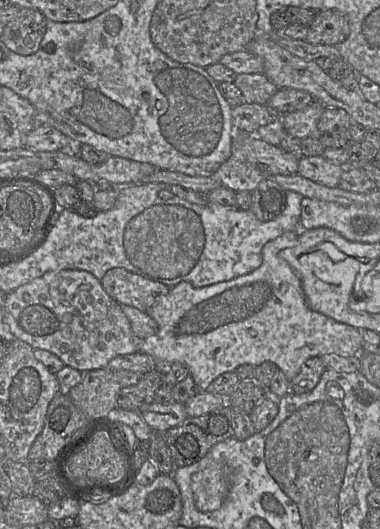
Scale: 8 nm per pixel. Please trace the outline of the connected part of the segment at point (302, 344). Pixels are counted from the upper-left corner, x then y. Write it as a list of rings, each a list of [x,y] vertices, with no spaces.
[[[300,230],[285,232],[282,235],[280,235],[279,237],[275,238],[274,240],[271,240],[268,243],[266,243],[266,245],[262,249],[262,264],[257,269],[255,269],[254,271],[252,271],[252,272],[250,272],[250,273],[248,273],[246,275],[242,275],[242,276],[236,277],[236,278],[234,278],[232,280],[229,280],[229,281],[219,282],[219,283],[212,284],[212,285],[205,286],[205,287],[194,287],[190,282],[187,282],[187,281],[182,281],[182,282],[178,283],[177,285],[171,287],[169,289],[169,291],[168,291],[168,293],[165,294],[164,296],[162,296],[154,304],[154,306],[152,306],[147,311],[148,315],[150,315],[156,321],[156,323],[158,325],[158,331],[153,336],[150,336],[150,337],[148,337],[146,339],[141,339],[141,346],[140,346],[140,349],[139,349],[138,352],[141,352],[141,353],[144,353],[144,354],[147,354],[147,355],[153,357],[155,360],[157,360],[158,362],[160,362],[161,364],[163,364],[163,366],[169,366],[170,364],[175,363],[175,362],[179,362],[179,363],[182,363],[182,364],[186,365],[187,368],[189,369],[189,374],[192,376],[194,382],[196,383],[196,385],[198,385],[200,387],[200,389],[202,391],[206,391],[206,389],[209,387],[209,385],[217,377],[219,377],[220,375],[222,375],[222,374],[224,374],[226,372],[236,371],[236,369],[239,366],[243,365],[243,364],[251,364],[253,366],[258,366],[261,363],[266,362],[266,361],[273,362],[273,363],[275,363],[279,367],[279,369],[285,374],[286,378],[289,380],[289,382],[290,382],[290,390],[291,390],[291,382],[292,382],[292,380],[298,375],[298,373],[300,372],[300,369],[301,369],[303,363],[307,359],[309,359],[309,358],[320,357],[320,356],[323,356],[325,354],[337,354],[337,355],[342,356],[342,357],[353,357],[353,356],[359,356],[359,355],[364,354],[364,352],[363,352],[363,336],[362,336],[361,329],[355,328],[355,327],[350,326],[350,325],[345,324],[345,323],[338,322],[338,321],[336,321],[336,320],[334,320],[334,319],[332,319],[332,318],[330,318],[330,317],[328,317],[328,316],[326,316],[324,314],[321,314],[319,312],[316,312],[316,311],[312,310],[309,307],[309,305],[307,303],[307,300],[305,298],[300,278],[298,277],[298,275],[296,274],[296,272],[292,269],[292,267],[284,259],[282,259],[279,256],[280,251],[282,251],[283,249],[286,249],[286,248],[289,248],[289,247],[292,247],[292,246],[296,246],[298,244],[299,232],[300,232]]]

